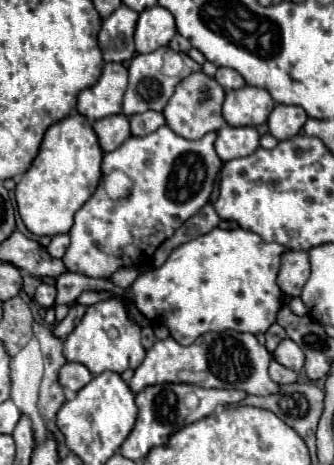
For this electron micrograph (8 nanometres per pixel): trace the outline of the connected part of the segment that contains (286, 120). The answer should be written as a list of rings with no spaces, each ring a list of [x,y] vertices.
[[[275,105],[273,113],[269,115],[269,133],[277,141],[285,141],[295,137],[307,121],[307,113],[295,105]]]

